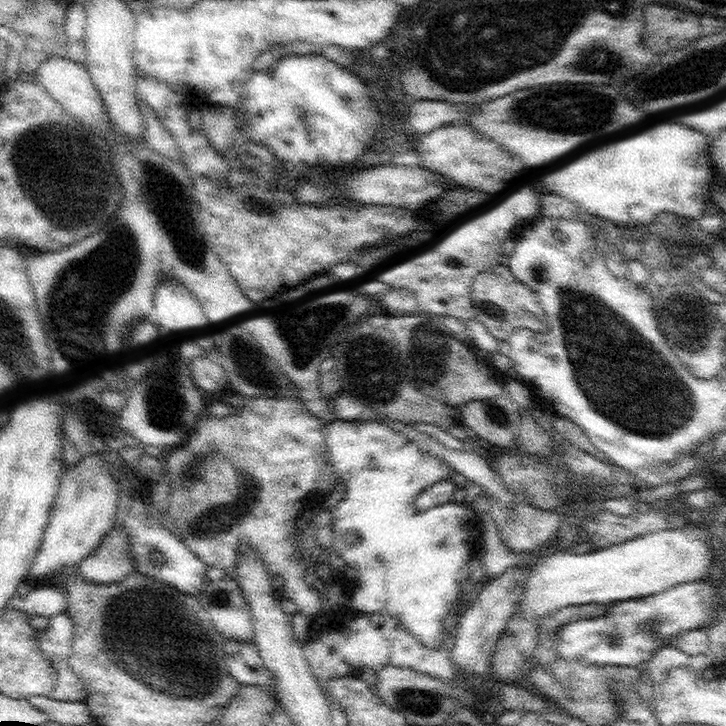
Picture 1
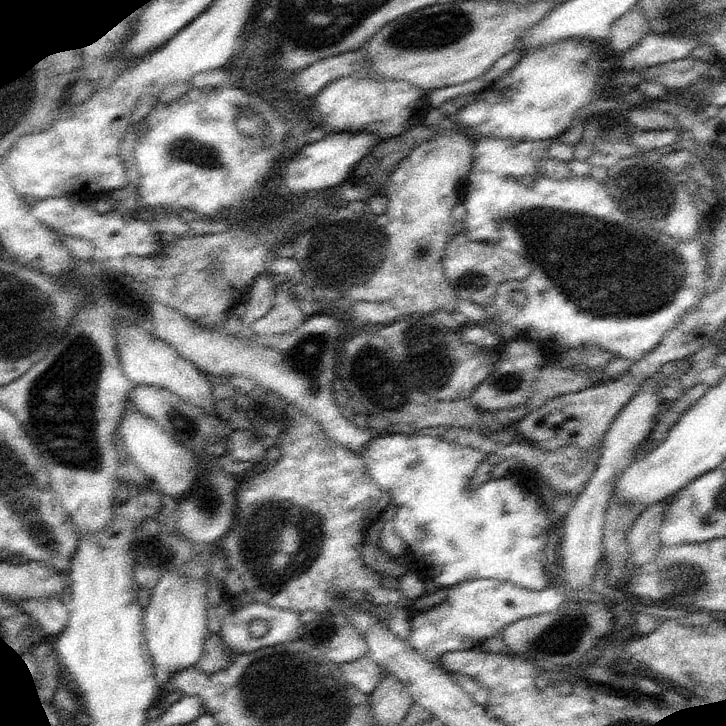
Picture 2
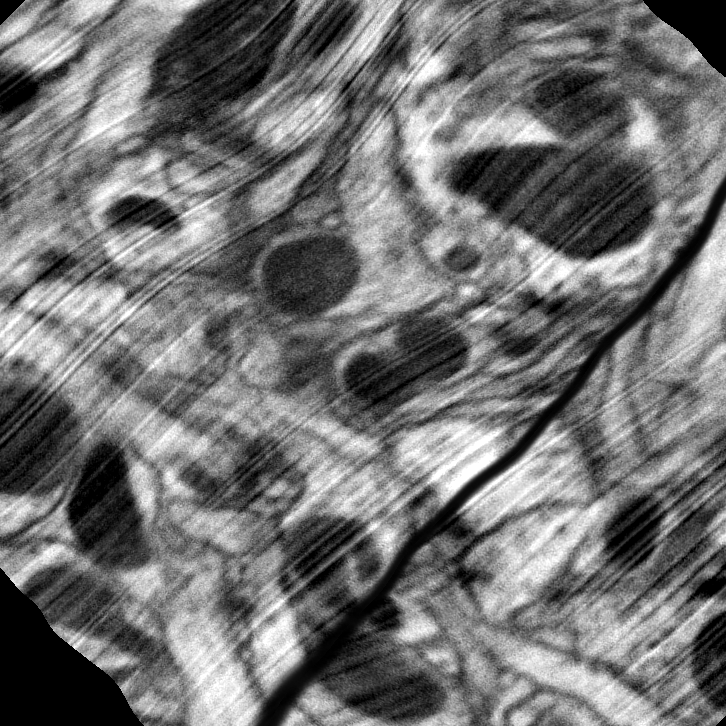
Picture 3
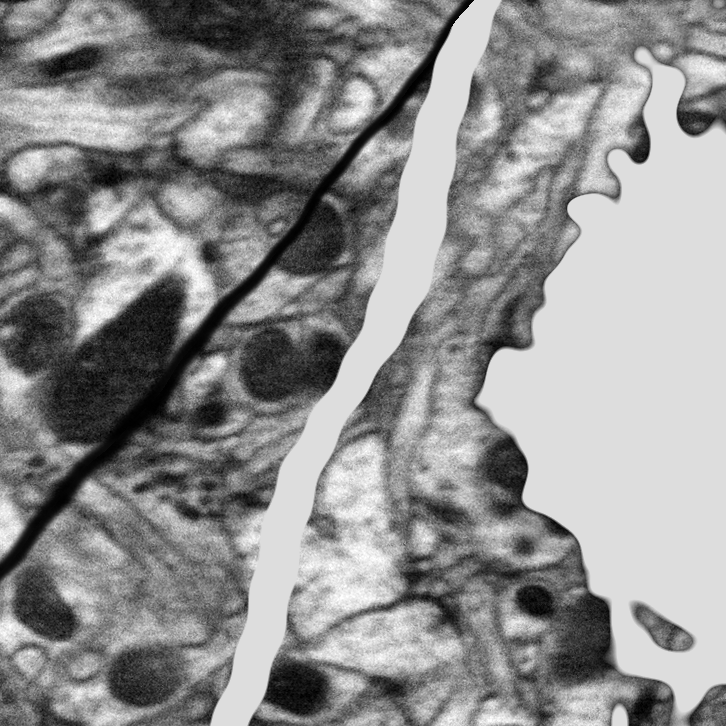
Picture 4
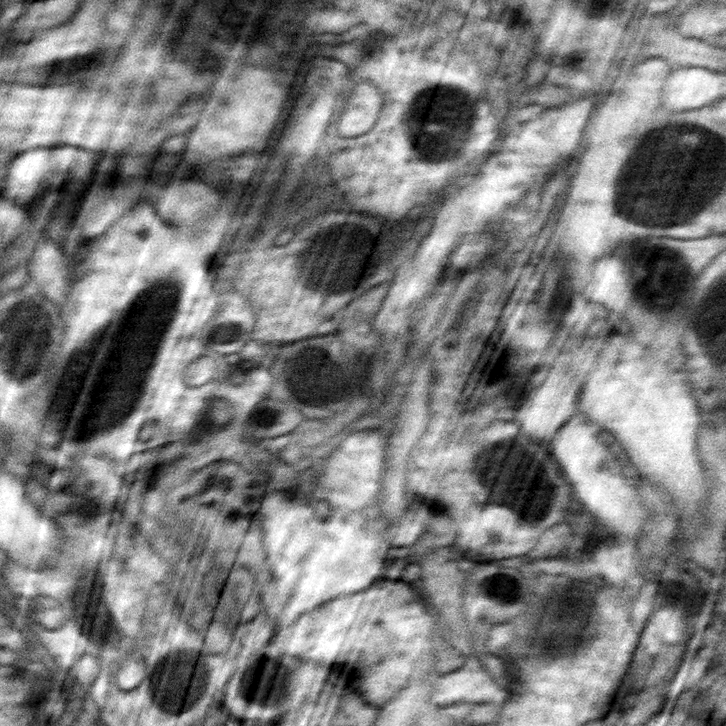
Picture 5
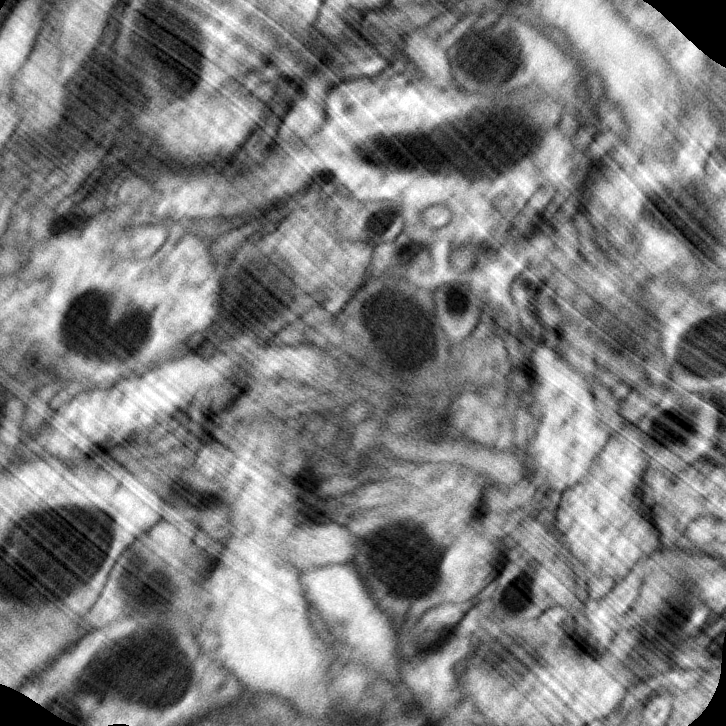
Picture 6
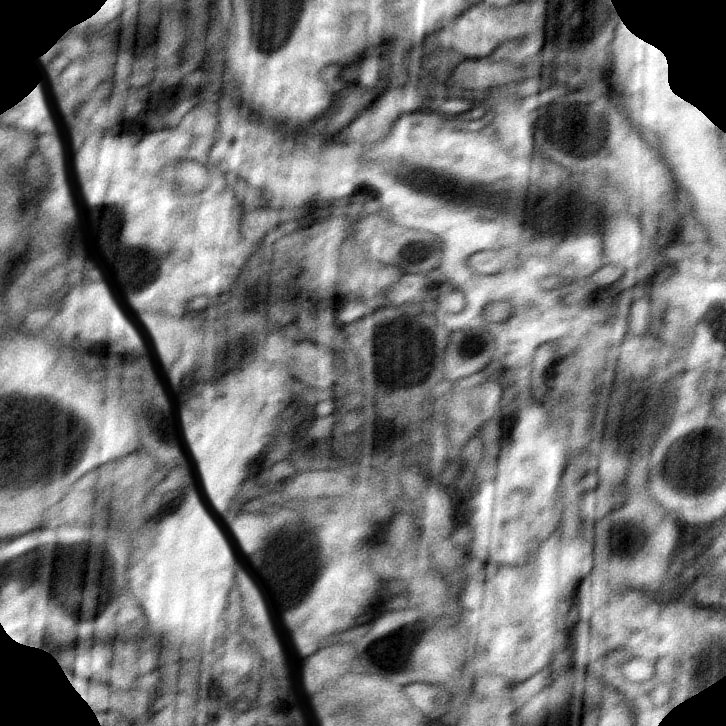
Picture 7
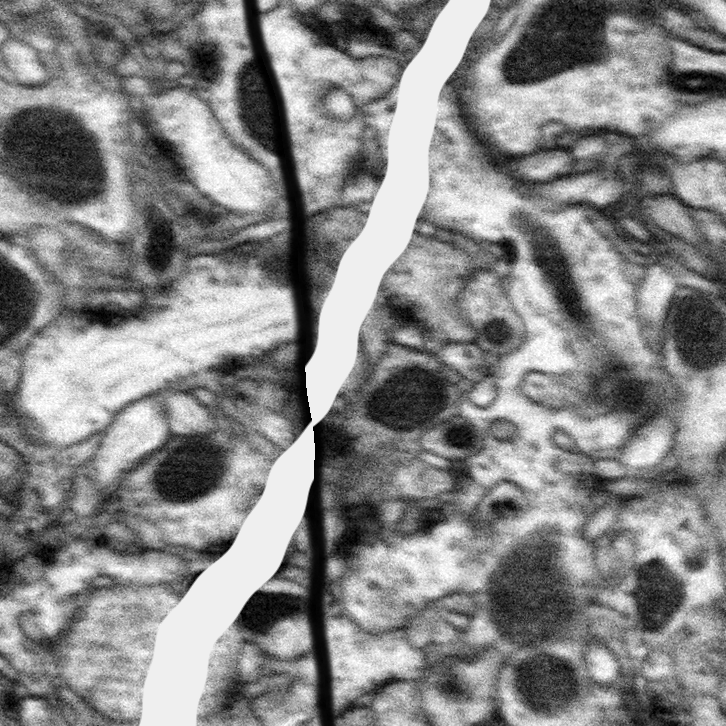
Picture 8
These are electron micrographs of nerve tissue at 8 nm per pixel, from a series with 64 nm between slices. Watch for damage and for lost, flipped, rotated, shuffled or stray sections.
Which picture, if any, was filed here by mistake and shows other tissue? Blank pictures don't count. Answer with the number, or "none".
none

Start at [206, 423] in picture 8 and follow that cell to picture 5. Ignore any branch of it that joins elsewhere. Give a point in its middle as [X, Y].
[549, 407]

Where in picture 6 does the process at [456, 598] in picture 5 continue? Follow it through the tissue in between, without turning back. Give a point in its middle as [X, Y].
[531, 535]

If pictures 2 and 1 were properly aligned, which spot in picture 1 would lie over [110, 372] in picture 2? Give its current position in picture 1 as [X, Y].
[138, 293]

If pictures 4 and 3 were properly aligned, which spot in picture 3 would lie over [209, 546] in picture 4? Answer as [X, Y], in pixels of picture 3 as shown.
[579, 402]

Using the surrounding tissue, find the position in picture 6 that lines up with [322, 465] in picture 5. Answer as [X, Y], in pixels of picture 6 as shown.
[499, 386]

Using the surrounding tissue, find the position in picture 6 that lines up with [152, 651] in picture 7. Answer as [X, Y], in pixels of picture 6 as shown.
[253, 703]

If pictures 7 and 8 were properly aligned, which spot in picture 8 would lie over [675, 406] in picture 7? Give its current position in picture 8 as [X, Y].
[564, 626]

